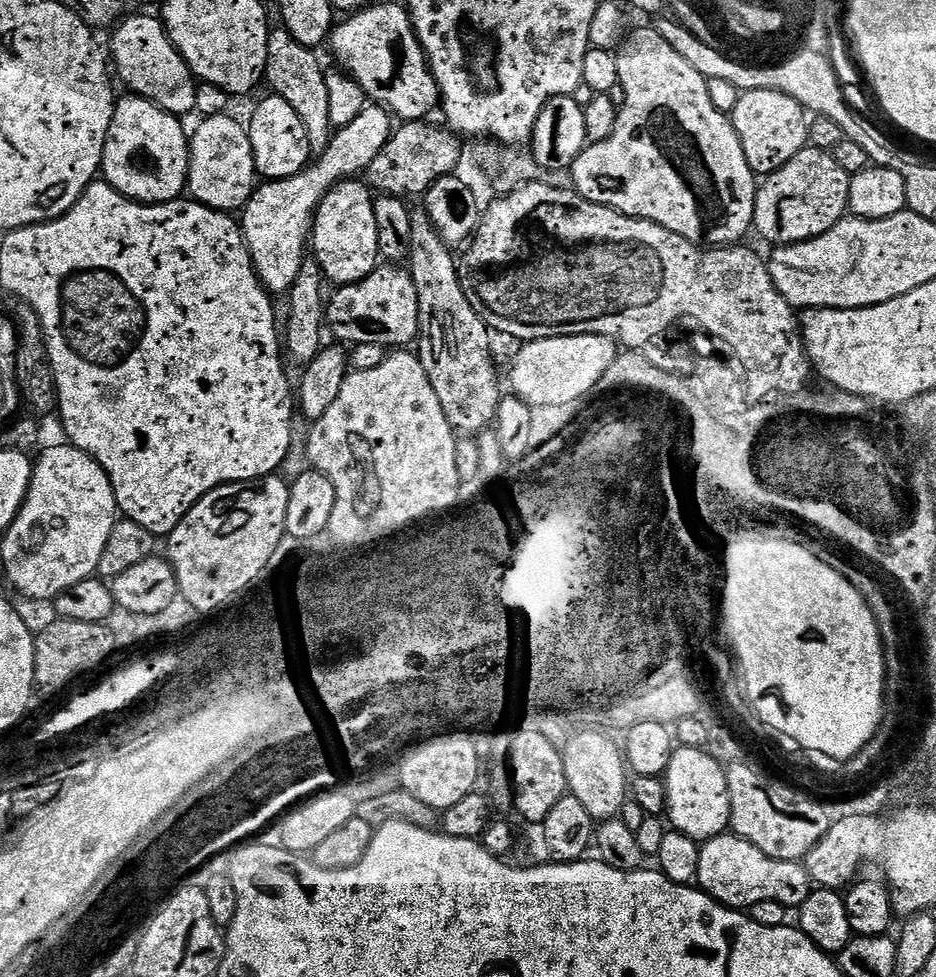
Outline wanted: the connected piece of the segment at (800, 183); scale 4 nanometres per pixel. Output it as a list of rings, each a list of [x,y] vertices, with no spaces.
[[[817,147],[803,148],[786,166],[772,173],[759,185],[756,193],[755,231],[760,231],[768,240],[777,240],[777,245],[797,244],[820,236],[826,230],[834,227],[838,221],[845,219],[848,212],[848,182],[850,175],[832,156],[831,151],[821,151]]]

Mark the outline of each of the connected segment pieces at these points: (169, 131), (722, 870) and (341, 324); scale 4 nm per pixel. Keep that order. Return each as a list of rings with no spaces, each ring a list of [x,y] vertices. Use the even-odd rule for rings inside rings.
[[[135,94],[117,103],[108,137],[104,143],[103,179],[114,189],[138,204],[169,204],[185,195],[188,186],[188,149],[190,136],[182,125],[181,117],[172,115],[165,108],[160,108],[150,100]]]
[[[735,834],[716,836],[699,845],[697,874],[699,887],[727,908],[749,910],[756,903],[776,902],[796,906],[803,901],[810,884],[807,867],[790,860],[770,858],[749,840]]]
[[[378,266],[357,284],[346,284],[335,289],[336,293],[326,304],[326,328],[345,345],[377,344],[384,350],[400,350],[420,332],[418,290],[408,270],[400,266]]]

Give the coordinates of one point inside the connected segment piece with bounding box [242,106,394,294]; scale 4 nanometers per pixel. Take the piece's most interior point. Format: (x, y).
(277, 225)

